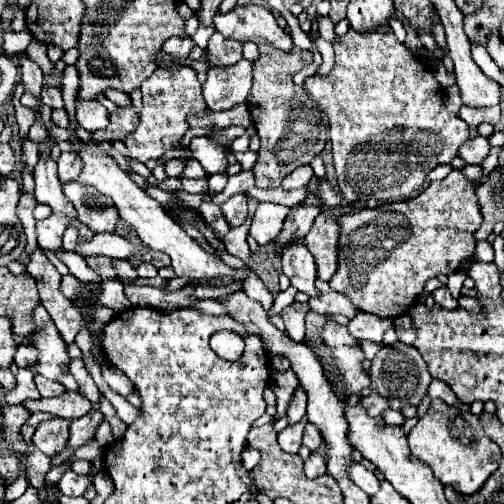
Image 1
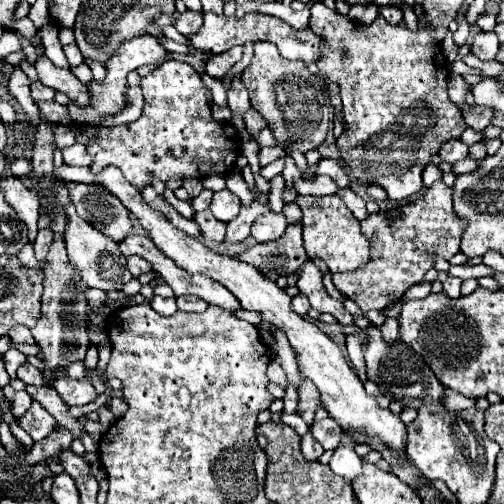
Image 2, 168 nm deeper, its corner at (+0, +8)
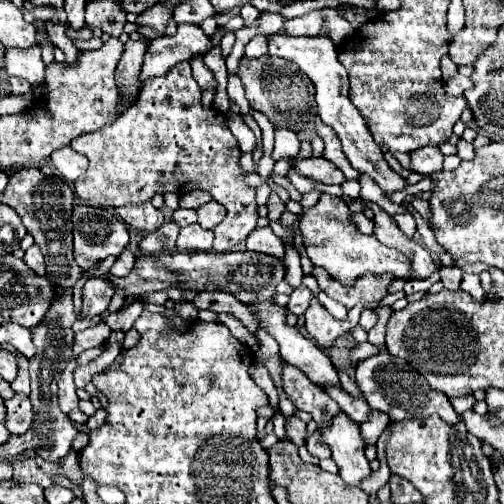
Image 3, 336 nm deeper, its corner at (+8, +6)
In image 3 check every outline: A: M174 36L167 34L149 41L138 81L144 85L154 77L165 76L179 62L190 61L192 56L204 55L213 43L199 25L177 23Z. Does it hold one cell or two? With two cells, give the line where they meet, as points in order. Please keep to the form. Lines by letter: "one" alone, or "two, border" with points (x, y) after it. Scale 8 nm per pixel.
A: one

